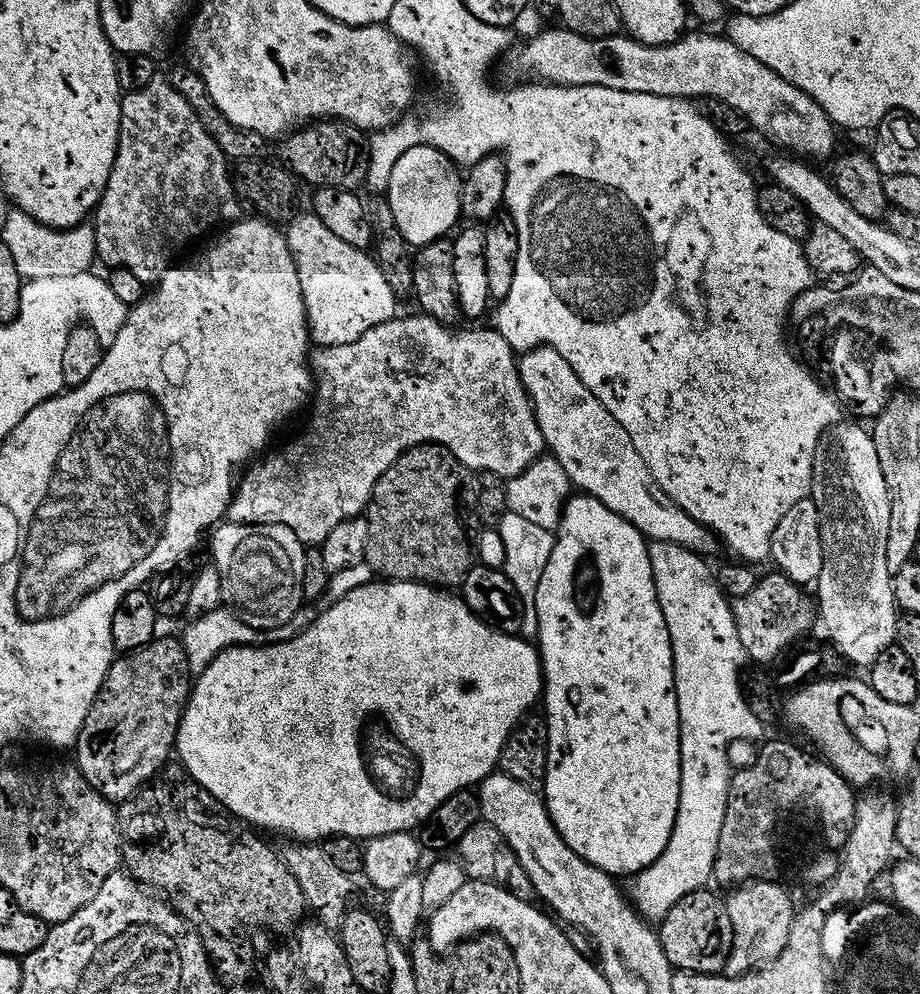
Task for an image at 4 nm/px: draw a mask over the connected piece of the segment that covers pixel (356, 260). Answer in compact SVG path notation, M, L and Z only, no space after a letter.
M315 214L297 215L286 225L288 249L298 270L302 286L308 334L316 346L338 346L354 342L374 326L397 315L398 297L382 278L380 265L367 251L342 242L338 234L326 230Z

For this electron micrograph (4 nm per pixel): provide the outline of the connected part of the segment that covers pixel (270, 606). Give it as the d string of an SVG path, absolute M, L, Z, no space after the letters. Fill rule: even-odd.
M221 522L211 529L211 563L218 570L221 601L251 628L280 628L302 605L302 570L305 545L281 524Z

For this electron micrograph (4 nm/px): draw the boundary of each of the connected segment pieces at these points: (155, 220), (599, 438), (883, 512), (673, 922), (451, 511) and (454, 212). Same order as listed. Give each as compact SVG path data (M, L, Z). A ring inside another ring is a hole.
M157 78L150 82L150 86L142 86L142 90L121 95L120 133L114 166L110 170L102 198L94 209L99 263L111 265L113 262L132 262L128 260L175 261L176 251L186 247L191 240L198 239L203 232L216 227L219 229L241 219L240 204L242 200L233 184L228 157L218 142L210 138L198 114L194 114L190 102L178 94L171 79Z
M541 346L525 351L518 363L522 386L532 403L538 430L542 430L545 449L560 463L562 470L566 470L569 481L575 487L577 484L580 487L577 489L583 495L598 498L602 506L610 506L614 514L622 514L622 518L626 518L626 522L633 524L649 541L674 542L705 558L711 557L711 552L718 548L716 533L705 524L699 524L694 518L690 518L690 514L686 514L686 510L682 510L682 506L674 503L662 490L662 486L654 482L654 474L650 474L646 462L642 462L642 454L634 450L630 434L626 434L614 414L610 414L610 410L606 410L606 406L602 406L602 402L598 402L598 398L594 398L590 390L586 390L578 374L574 374L570 362L566 362L566 358L558 354L558 350Z
M841 422L832 425L820 435L818 446L814 450L814 462L812 463L812 487L810 489L810 499L815 502L816 509L820 515L820 537L822 538L822 570L820 577L814 582L815 599L818 601L818 620L828 631L830 639L836 643L836 648L849 660L852 664L864 664L863 666L871 666L874 658L878 658L878 654L882 654L882 650L886 650L886 646L893 643L896 638L896 617L898 615L898 607L895 602L895 596L892 593L893 573L888 571L886 566L886 538L890 534L890 494L886 486L886 478L882 478L882 462L878 462L878 450L872 441L871 431L867 427L859 428L856 424L847 424Z
M703 887L678 898L678 902L674 902L674 906L670 906L670 910L666 910L658 922L662 954L666 954L673 969L711 976L723 973L726 958L730 954L734 928L730 926L727 903L708 891L707 887Z
M416 444L413 448L404 449L396 461L380 475L378 482L374 482L374 490L366 509L368 537L364 559L377 577L386 580L409 580L415 584L431 584L441 590L455 589L463 582L474 563L474 548L470 542L468 545L468 536L464 533L463 526L460 525L460 512L456 509L456 495L460 492L460 472L462 473L462 465L456 461L454 454L450 454L450 450L446 450L440 444Z
M433 144L414 146L406 150L406 154L395 157L391 164L386 195L390 210L394 214L394 222L404 241L410 246L419 246L447 237L457 227L456 219L461 219L462 216L461 169L456 169L459 167Z

